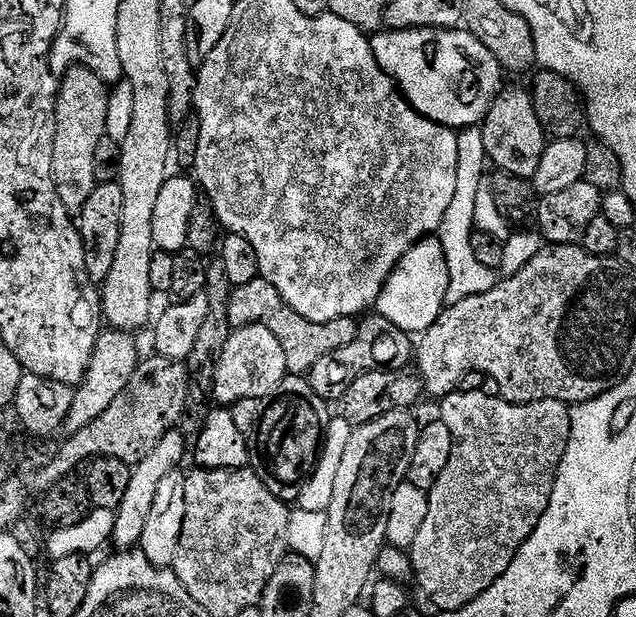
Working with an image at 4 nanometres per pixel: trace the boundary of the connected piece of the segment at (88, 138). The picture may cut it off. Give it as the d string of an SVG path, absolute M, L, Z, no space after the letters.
M74 66L60 77L60 88L57 98L57 129L55 130L54 170L53 181L57 184L57 193L63 206L70 214L80 213L81 207L91 198L97 189L97 151L101 148L101 140L106 139L105 127L107 126L107 108L109 106L110 85L99 78L90 68Z

